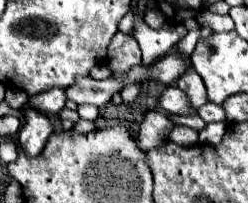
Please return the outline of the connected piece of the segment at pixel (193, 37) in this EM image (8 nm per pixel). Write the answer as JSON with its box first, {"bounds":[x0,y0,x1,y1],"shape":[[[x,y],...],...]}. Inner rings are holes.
{"bounds":[177,29,199,55],"shape":[[[191,29],[179,43],[177,43],[177,51],[183,53],[183,55],[191,55],[195,45],[199,41],[199,29]]]}

